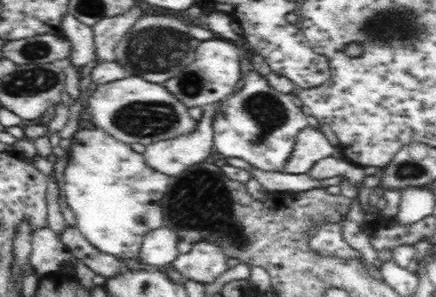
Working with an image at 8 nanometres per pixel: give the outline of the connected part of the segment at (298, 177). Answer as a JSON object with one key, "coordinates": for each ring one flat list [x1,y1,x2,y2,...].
{"coordinates":[[243,163,244,168,250,171,268,191,274,193,298,193,308,191,313,188,324,188,325,186,338,185,340,180,345,177,334,177,319,180,313,178,308,173,280,173,280,172,262,172,258,169,252,169,248,163]]}

